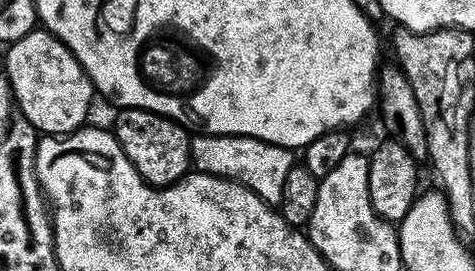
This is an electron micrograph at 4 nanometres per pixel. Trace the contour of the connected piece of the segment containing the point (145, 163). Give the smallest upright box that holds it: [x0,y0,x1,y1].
[112,109,191,187]

